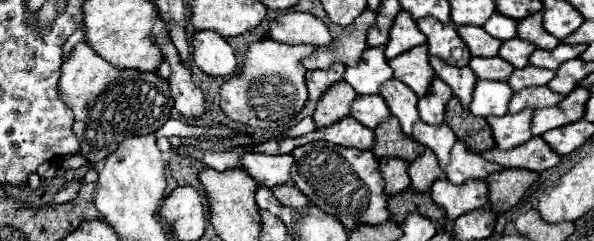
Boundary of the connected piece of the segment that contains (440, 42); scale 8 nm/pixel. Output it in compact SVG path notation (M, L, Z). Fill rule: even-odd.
M430 16L426 18L420 18L418 20L418 28L426 34L428 38L428 48L430 48L430 54L436 54L440 56L442 60L450 62L450 64L456 64L456 66L466 66L470 62L470 52L466 48L466 44L462 42L462 38L458 36L456 32L456 26L454 24L442 24ZM460 48L462 50L462 58L460 60L452 60L452 52Z

